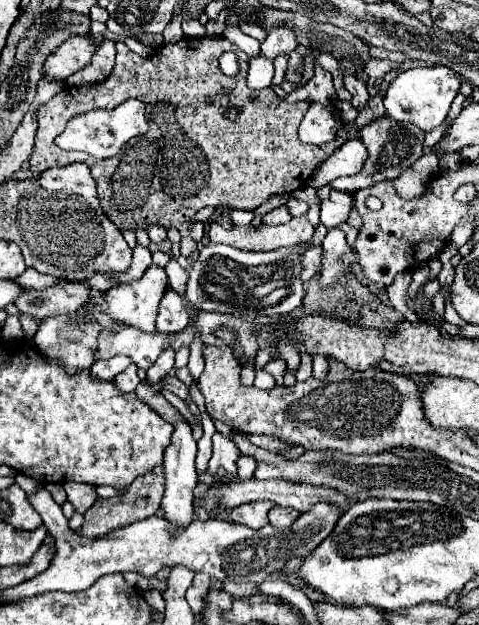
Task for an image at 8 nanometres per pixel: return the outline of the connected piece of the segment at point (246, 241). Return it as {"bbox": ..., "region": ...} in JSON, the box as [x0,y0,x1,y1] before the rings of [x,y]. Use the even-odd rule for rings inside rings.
{"bbox":[209,215,315,251],"region":[[[305,215],[291,219],[285,225],[259,225],[259,227],[235,227],[231,231],[213,223],[209,239],[213,243],[225,243],[241,251],[273,251],[279,247],[291,247],[301,241],[309,241],[315,227]]]}

